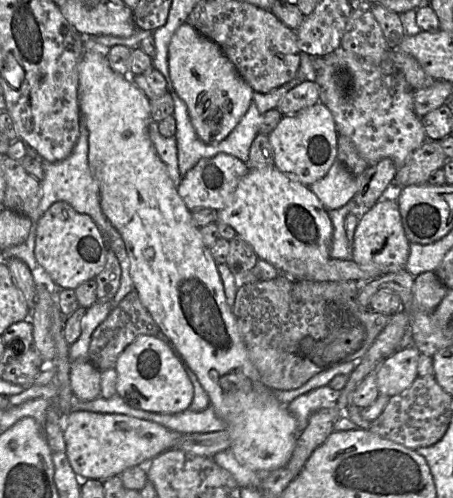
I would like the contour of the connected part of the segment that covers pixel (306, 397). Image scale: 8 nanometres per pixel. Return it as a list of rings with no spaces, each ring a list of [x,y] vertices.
[[[326,385],[298,396],[286,406],[295,417],[299,431],[302,432],[307,427],[309,418],[313,413],[331,407],[339,396],[340,391]]]

